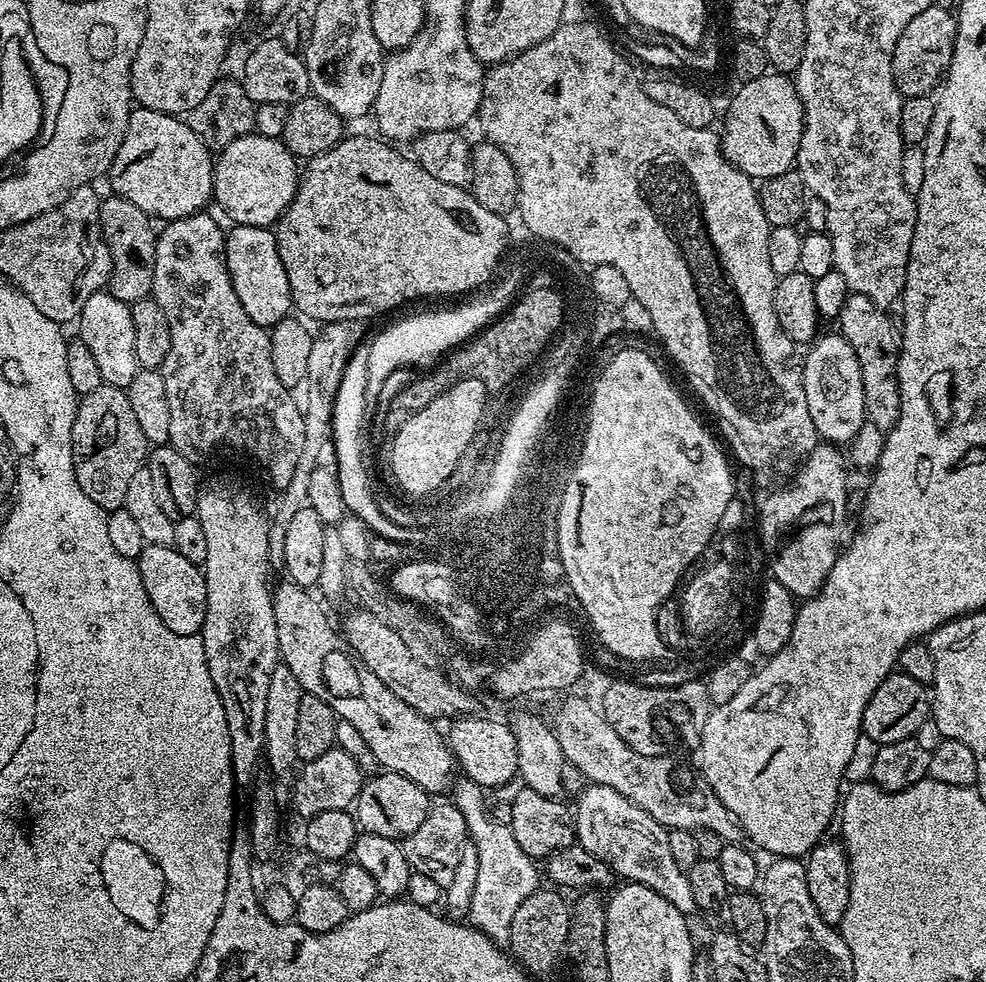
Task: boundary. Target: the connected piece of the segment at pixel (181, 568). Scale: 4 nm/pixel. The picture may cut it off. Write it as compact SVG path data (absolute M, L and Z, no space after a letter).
M145 544L135 561L142 574L142 586L146 586L150 606L154 606L158 618L162 618L174 634L197 635L204 627L208 597L201 565L182 558L182 554L178 554L170 544Z

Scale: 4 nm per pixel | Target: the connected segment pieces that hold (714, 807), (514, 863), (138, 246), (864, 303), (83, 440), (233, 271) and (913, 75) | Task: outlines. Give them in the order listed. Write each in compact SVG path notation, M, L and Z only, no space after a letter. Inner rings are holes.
M568 696L557 706L556 717L551 718L550 724L565 761L578 766L585 781L610 786L669 830L710 830L729 844L738 844L745 839L740 823L729 814L726 806L722 806L704 776L691 776L682 765L675 764L668 754L638 754L638 750L626 746L626 742L622 742L622 738L614 734L614 726L610 726L597 705L595 708L590 701L583 700L580 696Z
M467 778L457 779L450 796L458 810L462 810L468 827L468 839L474 850L478 850L478 882L474 882L474 902L470 902L467 919L472 927L497 944L507 945L510 922L518 906L541 887L541 869L539 872L536 869L537 861L528 856L522 846L518 846L511 827L505 821L503 824L488 816L488 806L484 802L486 789L481 784Z
M115 194L109 195L109 197L109 200L104 198L100 201L100 229L104 235L106 246L110 246L110 254L112 255L112 273L108 279L106 291L114 298L118 298L130 306L139 300L149 299L152 295L158 232L155 227L152 229L152 224L154 225L153 217L147 216L142 210L138 210L138 206L134 206L134 202L126 202L126 198Z
M857 292L844 299L844 305L838 317L839 335L850 342L862 370L862 390L864 391L864 410L867 419L879 428L890 429L896 425L900 413L900 391L896 381L896 359L900 356L898 328L892 325L889 313L880 308L870 298Z
M103 383L98 390L79 397L72 427L74 474L82 491L105 512L123 508L126 486L130 486L130 478L139 468L145 467L149 451L149 442L142 434L142 426L138 426L125 389Z
M245 224L229 227L224 238L224 265L230 274L234 294L238 294L238 302L242 302L242 310L246 310L258 326L271 330L293 311L290 278L286 278L286 266L282 266L272 228Z
M932 3L922 14L910 18L910 26L902 30L902 38L894 46L892 55L892 73L901 96L927 96L943 81L956 41L956 17L949 9Z

